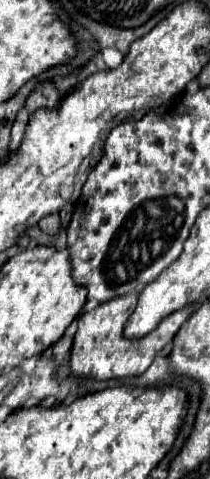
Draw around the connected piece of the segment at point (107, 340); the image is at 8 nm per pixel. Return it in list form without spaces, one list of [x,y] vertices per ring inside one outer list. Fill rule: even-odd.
[[[138,292],[122,298],[114,298],[110,302],[104,302],[96,306],[94,310],[80,316],[78,332],[74,336],[72,352],[70,352],[70,370],[74,376],[80,378],[98,378],[98,380],[110,380],[110,378],[124,378],[124,376],[138,376],[146,372],[146,368],[152,364],[156,354],[176,336],[178,328],[188,320],[188,316],[194,312],[194,304],[188,304],[186,308],[174,312],[174,316],[166,316],[158,328],[148,332],[142,338],[126,338],[124,326],[130,314],[134,312],[138,302]]]

